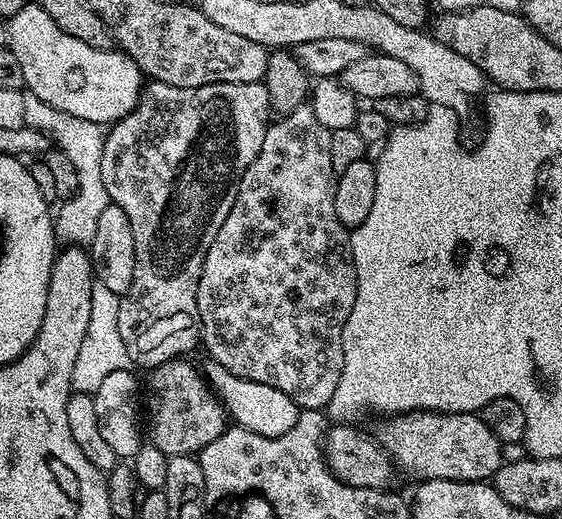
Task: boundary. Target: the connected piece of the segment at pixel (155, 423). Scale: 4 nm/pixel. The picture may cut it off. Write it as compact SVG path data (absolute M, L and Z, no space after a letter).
M186 357L172 358L150 371L151 379L145 382L145 410L151 413L149 441L168 456L172 454L198 455L205 444L213 444L229 425L229 415L223 408L204 371Z

